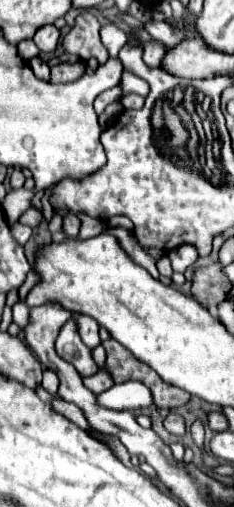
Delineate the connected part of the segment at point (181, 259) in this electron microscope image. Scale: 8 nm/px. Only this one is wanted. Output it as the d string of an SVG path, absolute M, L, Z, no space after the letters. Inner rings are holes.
M180 245L180 247L172 249L172 251L168 253L168 257L170 257L170 261L172 261L172 269L184 273L192 263L196 263L198 253L196 253L196 249L194 249L192 245Z

